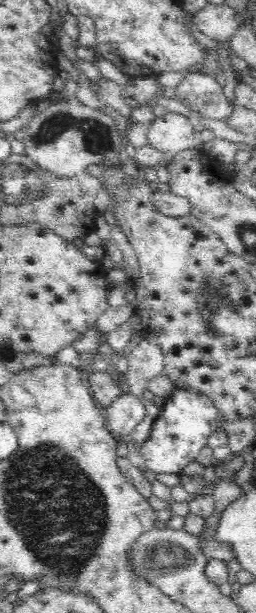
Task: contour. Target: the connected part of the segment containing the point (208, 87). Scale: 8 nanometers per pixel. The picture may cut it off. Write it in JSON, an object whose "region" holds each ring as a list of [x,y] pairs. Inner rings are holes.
{"region":[[[199,71],[186,73],[187,75],[185,75],[174,89],[177,99],[189,106],[192,111],[198,113],[199,119],[226,120],[233,113],[233,103],[230,103],[229,99],[225,97],[223,87],[215,80],[215,77]]]}

